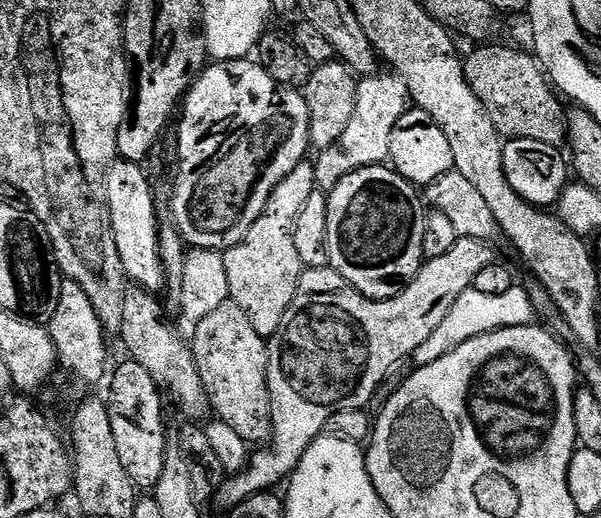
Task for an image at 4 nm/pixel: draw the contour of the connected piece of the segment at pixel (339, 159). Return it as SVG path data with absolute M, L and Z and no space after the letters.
M394 70L376 71L374 76L364 76L357 86L357 106L353 106L353 118L345 134L341 134L339 143L332 148L322 149L315 165L315 186L320 192L330 193L353 170L368 168L374 164L383 164L389 157L389 142L397 122L409 111L411 95L405 78Z

